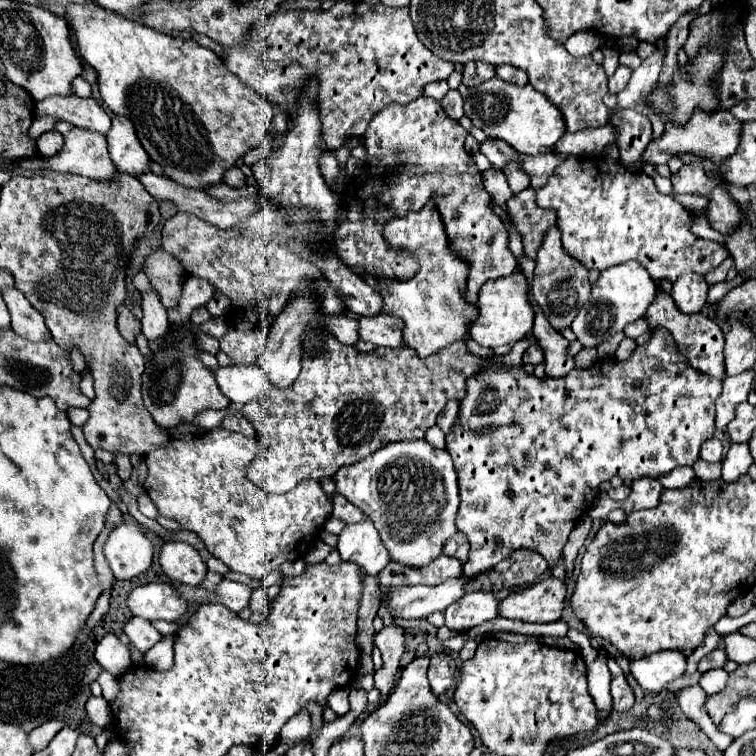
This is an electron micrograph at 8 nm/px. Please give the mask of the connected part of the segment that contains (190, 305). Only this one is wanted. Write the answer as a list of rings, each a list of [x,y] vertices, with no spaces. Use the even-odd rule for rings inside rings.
[[[187,278],[187,282],[183,284],[183,296],[181,302],[174,309],[168,310],[168,319],[170,322],[183,323],[190,318],[190,315],[195,308],[205,306],[211,296],[215,294],[213,286],[209,286],[205,280],[201,278]]]

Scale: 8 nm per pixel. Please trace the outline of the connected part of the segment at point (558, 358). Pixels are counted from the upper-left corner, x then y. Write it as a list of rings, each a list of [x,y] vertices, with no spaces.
[[[533,304],[533,310],[537,312],[533,322],[533,336],[539,340],[539,346],[545,354],[545,374],[561,378],[575,368],[575,358],[569,356],[569,342],[559,332],[549,328],[549,322],[545,316],[541,316],[541,308],[537,308],[537,304]]]

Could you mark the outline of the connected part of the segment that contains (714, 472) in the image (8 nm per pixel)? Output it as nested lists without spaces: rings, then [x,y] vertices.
[[[697,460],[693,470],[695,470],[697,478],[703,480],[703,482],[711,482],[711,480],[719,480],[721,478],[721,464],[709,464],[705,460]]]

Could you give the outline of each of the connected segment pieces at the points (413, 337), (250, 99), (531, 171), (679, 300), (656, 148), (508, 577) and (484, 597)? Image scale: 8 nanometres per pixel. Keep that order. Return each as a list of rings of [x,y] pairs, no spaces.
[[[429,202],[423,212],[409,212],[405,218],[391,220],[383,230],[385,240],[393,248],[409,250],[417,256],[421,270],[405,282],[399,280],[377,280],[379,292],[385,300],[385,312],[405,320],[403,342],[413,348],[417,356],[427,358],[433,352],[453,344],[455,340],[463,340],[469,332],[469,324],[477,318],[477,308],[473,304],[465,304],[463,288],[467,280],[467,264],[449,252],[449,244],[445,240],[445,226],[441,224],[437,208]]]
[[[71,4],[65,16],[77,34],[79,52],[87,60],[99,80],[99,92],[111,112],[127,116],[135,124],[137,138],[153,162],[157,162],[165,176],[173,182],[205,190],[223,182],[223,174],[247,150],[255,148],[271,130],[271,104],[251,88],[245,88],[225,66],[225,62],[209,48],[199,46],[193,38],[181,40],[163,32],[151,30],[139,22],[127,20],[117,12],[109,12],[99,4]]]
[[[545,150],[545,152],[539,152],[537,156],[521,156],[523,158],[523,164],[521,164],[521,170],[525,174],[529,174],[531,178],[531,188],[537,190],[537,188],[543,188],[547,178],[553,174],[555,166],[565,160],[563,156],[557,156],[553,154],[551,150]]]
[[[681,276],[681,280],[677,280],[677,284],[673,284],[673,300],[677,304],[677,308],[683,314],[697,314],[703,310],[705,302],[707,302],[707,282],[703,276]]]
[[[719,110],[715,114],[703,114],[703,112],[695,112],[691,122],[685,126],[673,126],[673,124],[665,124],[665,132],[663,136],[655,142],[649,142],[647,150],[643,152],[641,162],[653,162],[653,164],[667,164],[669,158],[675,156],[675,152],[691,152],[699,158],[707,158],[711,160],[715,166],[721,166],[727,158],[731,158],[741,142],[741,130],[743,130],[743,122],[739,122],[737,118],[733,118],[733,114],[729,110]]]
[[[515,550],[513,556],[505,558],[497,568],[493,568],[489,574],[479,576],[473,580],[467,588],[467,592],[473,590],[487,590],[487,592],[499,592],[505,588],[525,588],[541,580],[547,572],[547,564],[537,556],[537,552],[531,550]]]
[[[487,592],[465,594],[445,610],[445,626],[455,632],[471,630],[493,618],[499,618],[499,608],[495,596]]]

